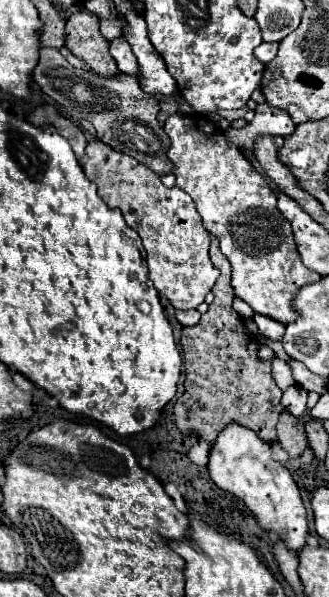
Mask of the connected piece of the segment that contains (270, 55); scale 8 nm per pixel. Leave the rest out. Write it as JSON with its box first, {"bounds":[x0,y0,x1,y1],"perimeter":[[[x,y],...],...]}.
{"bounds":[253,42,277,64],"perimeter":[[[267,42],[259,44],[259,46],[253,50],[253,56],[255,56],[259,62],[263,62],[263,64],[271,62],[271,60],[275,58],[275,54],[277,54],[277,44],[267,44]]]}

